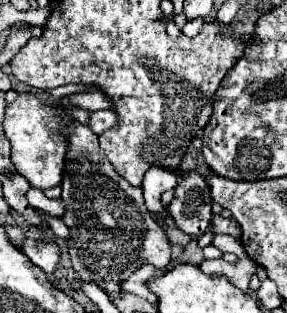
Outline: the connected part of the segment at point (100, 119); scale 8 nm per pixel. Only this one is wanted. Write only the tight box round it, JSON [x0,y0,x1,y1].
[89,110,117,134]

